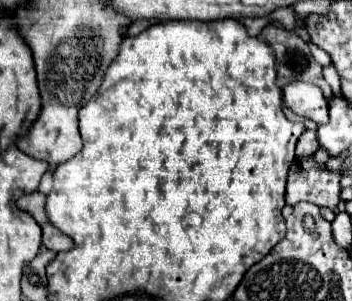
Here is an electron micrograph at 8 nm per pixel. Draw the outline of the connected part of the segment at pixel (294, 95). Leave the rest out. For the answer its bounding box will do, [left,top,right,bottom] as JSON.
[284,83,328,123]

